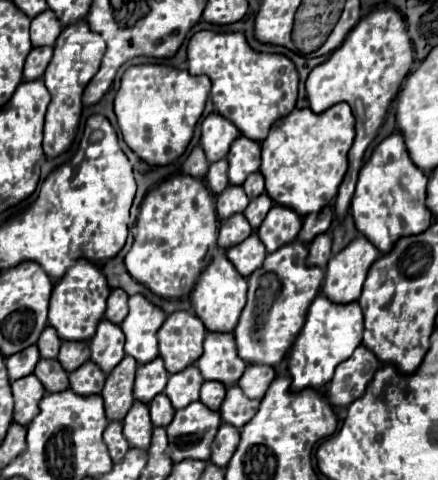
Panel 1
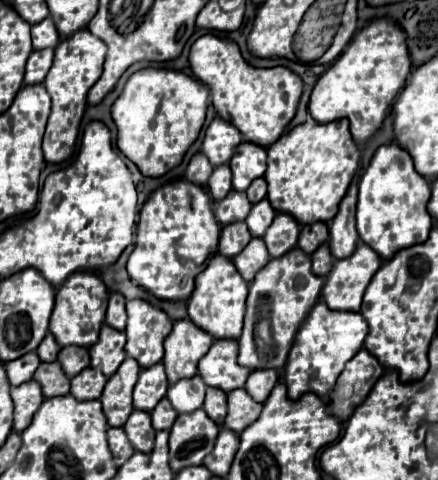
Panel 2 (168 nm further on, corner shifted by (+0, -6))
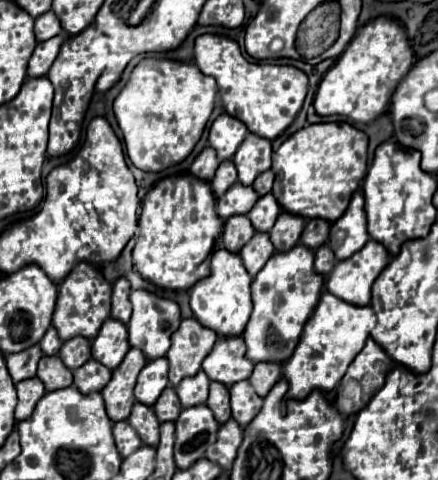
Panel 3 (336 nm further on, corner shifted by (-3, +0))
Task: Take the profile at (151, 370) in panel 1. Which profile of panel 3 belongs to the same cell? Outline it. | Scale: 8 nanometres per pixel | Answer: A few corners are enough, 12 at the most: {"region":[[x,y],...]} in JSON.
{"region":[[167,358],[145,364],[135,398],[147,406],[169,386]]}

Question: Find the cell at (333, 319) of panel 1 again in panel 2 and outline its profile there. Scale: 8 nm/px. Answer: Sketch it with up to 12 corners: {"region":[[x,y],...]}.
{"region":[[320,300],[286,364],[288,398],[334,388],[362,348],[360,312]]}

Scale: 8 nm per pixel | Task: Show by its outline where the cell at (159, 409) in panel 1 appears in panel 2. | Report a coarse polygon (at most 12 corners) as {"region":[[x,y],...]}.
{"region":[[168,398],[152,410],[154,430],[170,430],[178,412]]}

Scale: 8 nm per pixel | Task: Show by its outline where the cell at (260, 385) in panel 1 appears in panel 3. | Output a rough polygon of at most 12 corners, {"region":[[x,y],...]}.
{"region":[[255,364],[249,382],[263,398],[279,378],[281,364]]}

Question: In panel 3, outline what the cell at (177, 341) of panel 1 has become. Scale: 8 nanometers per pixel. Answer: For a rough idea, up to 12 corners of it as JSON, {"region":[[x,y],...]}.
{"region":[[187,318],[171,336],[169,382],[201,370],[217,334]]}

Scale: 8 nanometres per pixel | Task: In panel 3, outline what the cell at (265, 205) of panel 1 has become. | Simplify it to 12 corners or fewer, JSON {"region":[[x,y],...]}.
{"region":[[265,194],[251,208],[249,220],[257,232],[269,232],[281,206]]}

